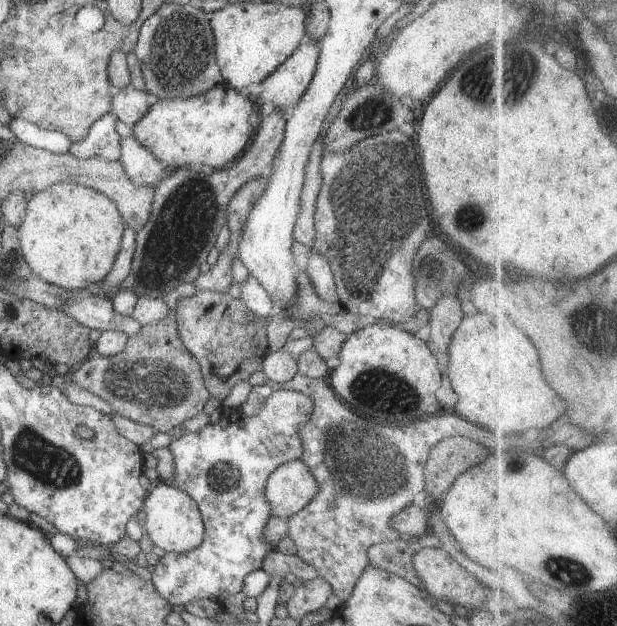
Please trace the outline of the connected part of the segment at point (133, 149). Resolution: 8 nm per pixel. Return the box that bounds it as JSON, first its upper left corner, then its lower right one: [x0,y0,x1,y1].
[119,135,173,188]

